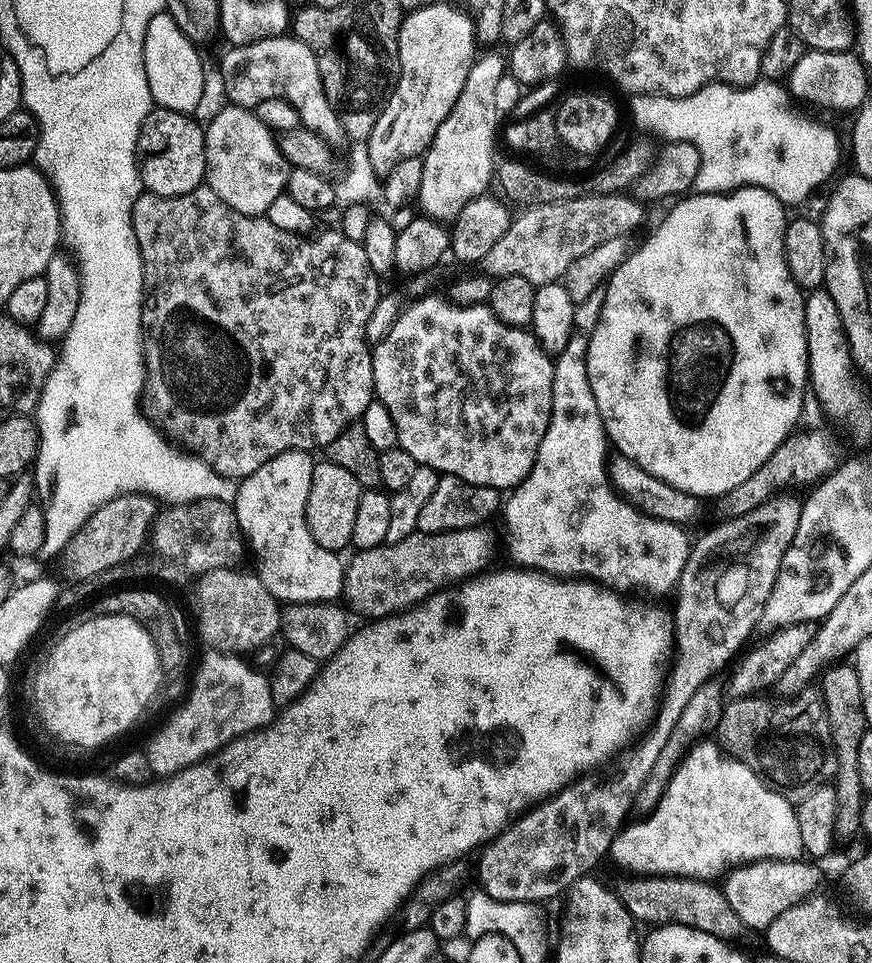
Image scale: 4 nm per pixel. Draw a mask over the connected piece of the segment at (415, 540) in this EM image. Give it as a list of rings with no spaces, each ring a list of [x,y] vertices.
[[[455,528],[438,534],[415,531],[402,538],[402,542],[373,544],[356,550],[344,569],[342,596],[354,611],[368,616],[364,618],[383,618],[419,604],[433,592],[483,573],[493,560],[484,530],[468,532]]]

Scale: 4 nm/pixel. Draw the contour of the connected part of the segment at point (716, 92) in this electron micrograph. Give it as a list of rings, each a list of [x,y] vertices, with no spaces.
[[[761,78],[747,86],[713,82],[689,96],[636,94],[631,100],[632,120],[642,131],[696,147],[700,169],[694,188],[700,194],[761,188],[791,206],[802,203],[819,184],[826,183],[840,164],[835,130],[795,112],[787,87],[775,80]]]

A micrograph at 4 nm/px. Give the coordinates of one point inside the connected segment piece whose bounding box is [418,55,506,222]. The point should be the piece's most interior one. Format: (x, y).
(457, 168)

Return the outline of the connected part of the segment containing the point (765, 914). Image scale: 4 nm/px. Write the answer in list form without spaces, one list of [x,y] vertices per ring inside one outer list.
[[[803,859],[795,860],[758,860],[736,866],[723,877],[722,889],[734,913],[738,914],[743,927],[766,930],[782,910],[800,904],[817,891],[820,872],[812,864],[803,864]]]

